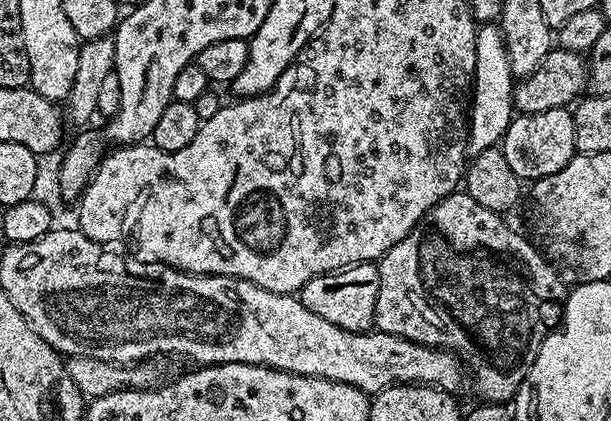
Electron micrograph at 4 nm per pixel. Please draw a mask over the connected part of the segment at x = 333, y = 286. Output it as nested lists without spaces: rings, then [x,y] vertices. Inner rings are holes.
[[[375,263],[352,264],[339,272],[327,272],[318,278],[310,278],[310,282],[300,288],[298,299],[306,310],[318,314],[318,318],[326,318],[326,322],[334,322],[334,326],[342,330],[370,332],[376,323],[379,285],[380,270]]]

